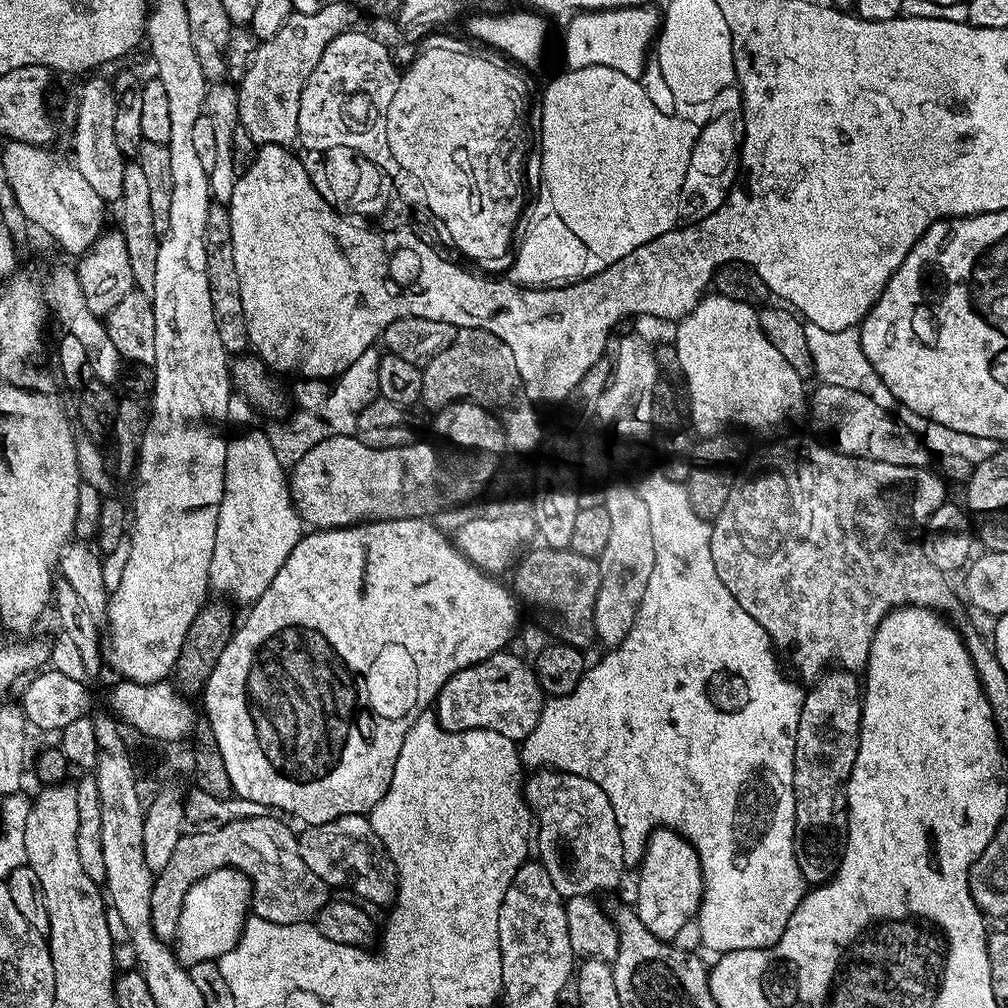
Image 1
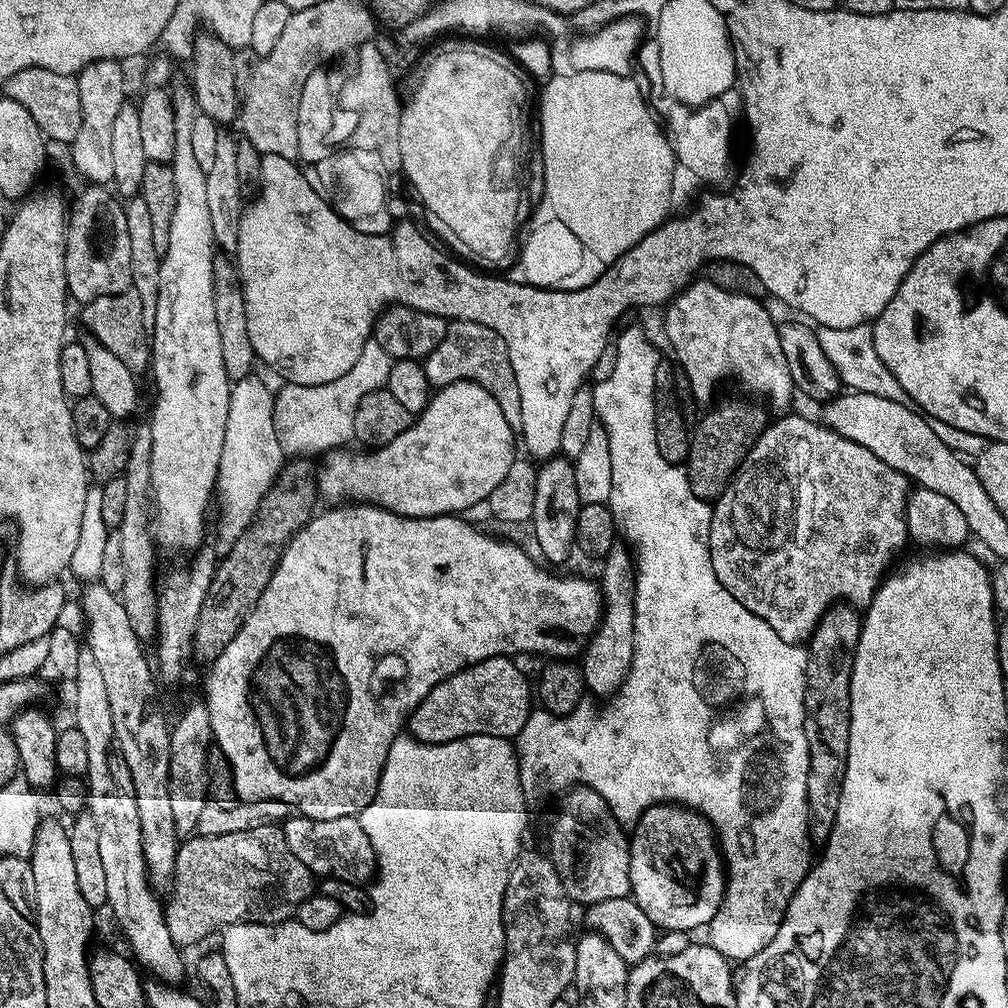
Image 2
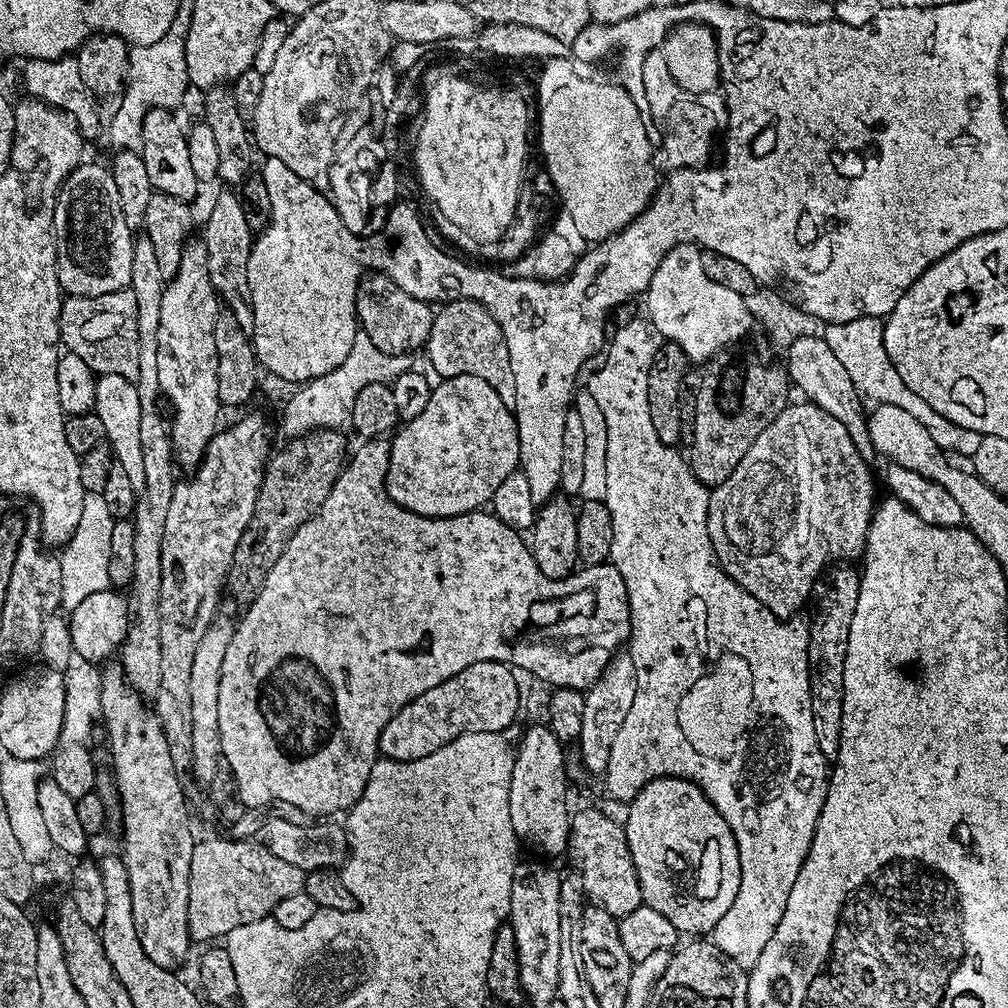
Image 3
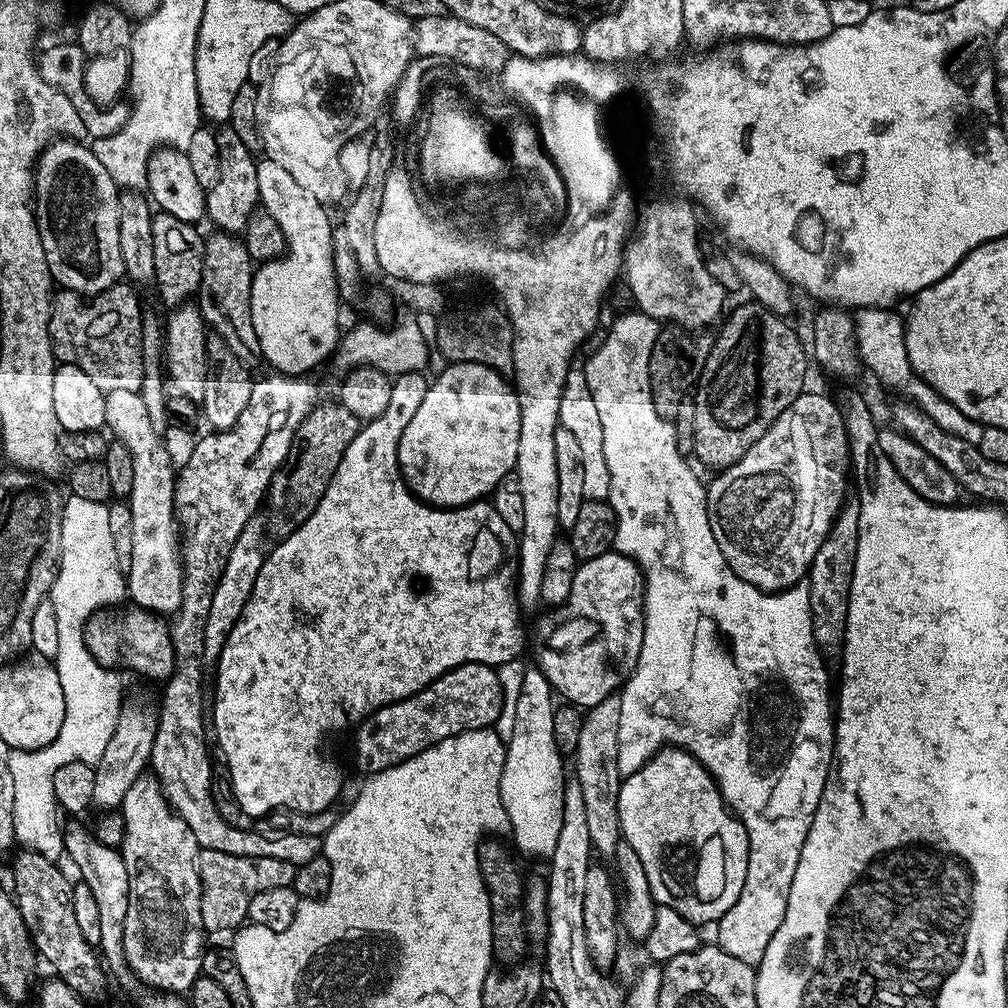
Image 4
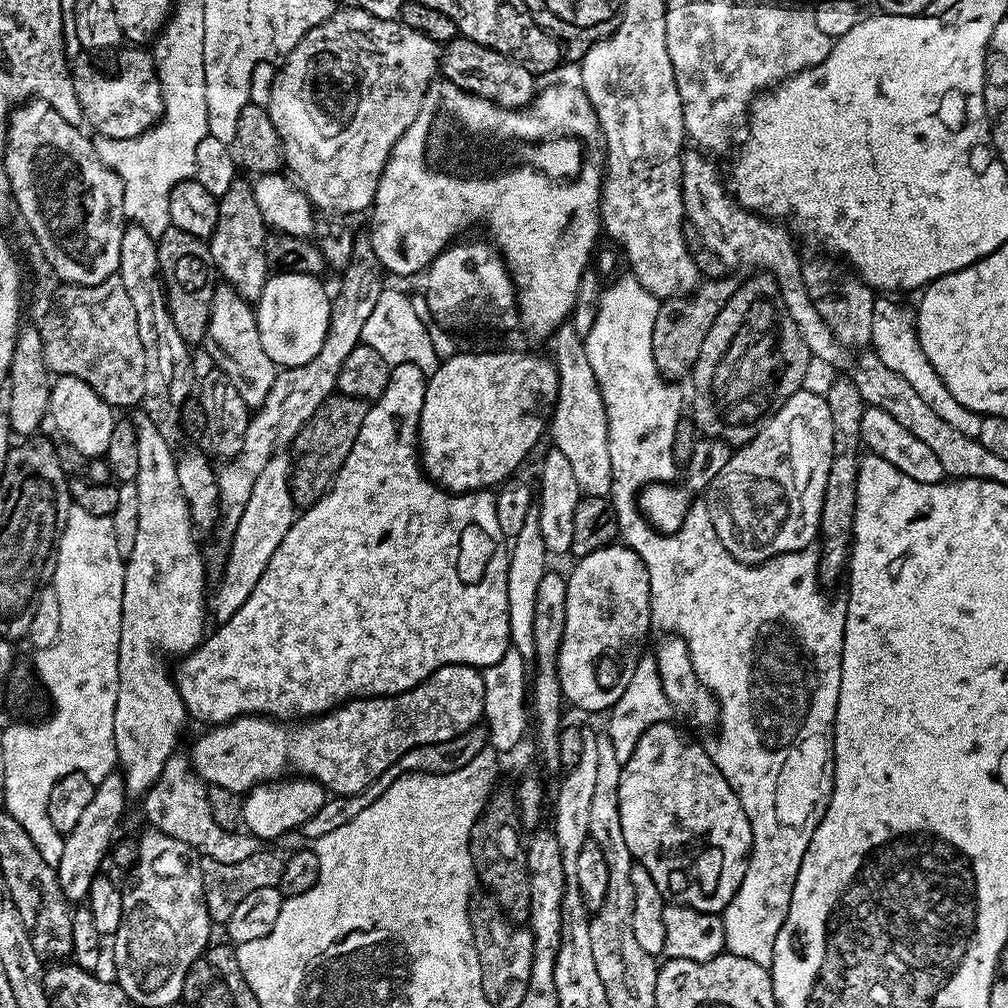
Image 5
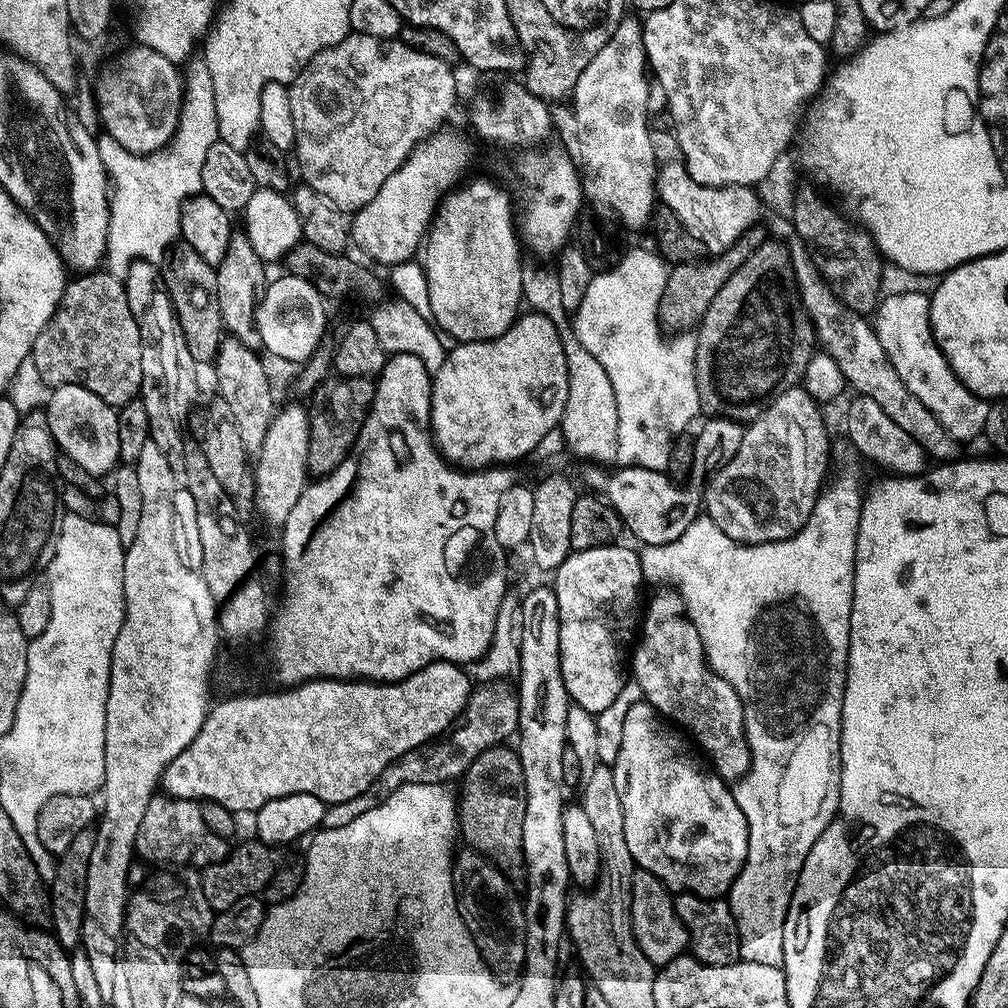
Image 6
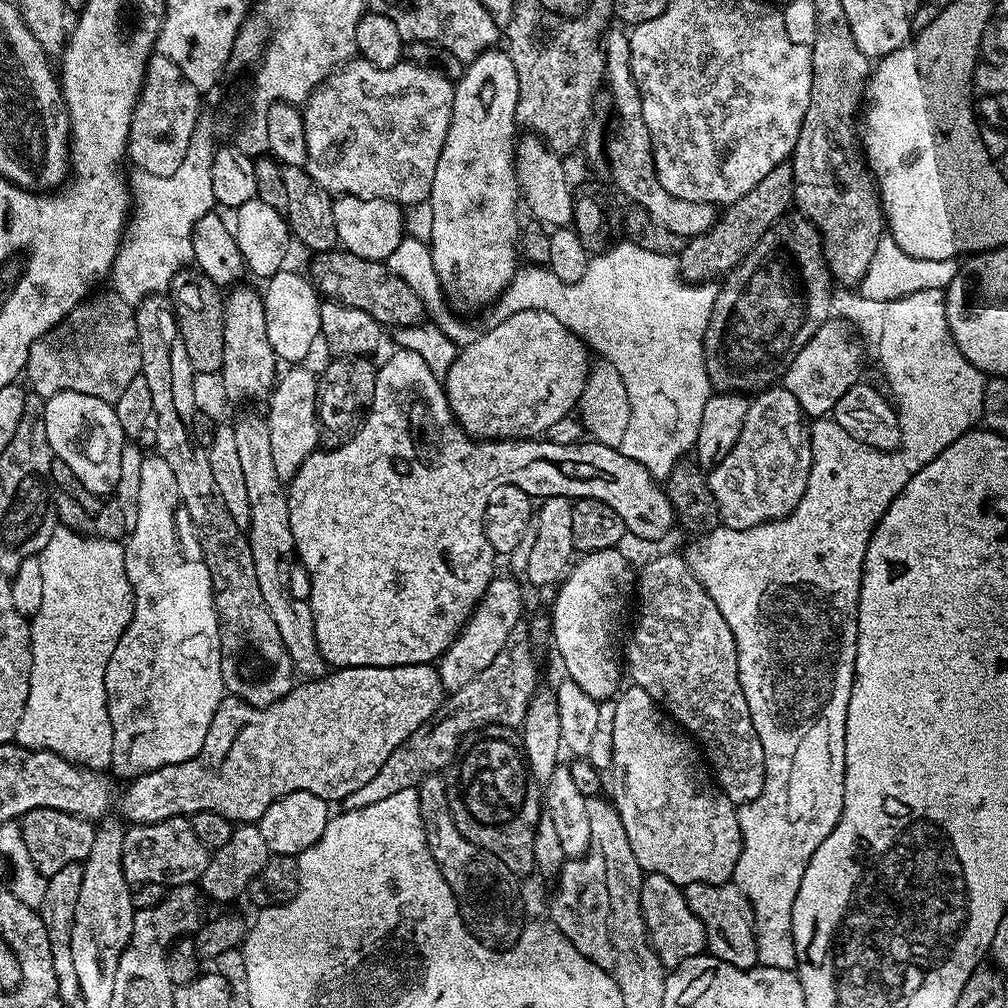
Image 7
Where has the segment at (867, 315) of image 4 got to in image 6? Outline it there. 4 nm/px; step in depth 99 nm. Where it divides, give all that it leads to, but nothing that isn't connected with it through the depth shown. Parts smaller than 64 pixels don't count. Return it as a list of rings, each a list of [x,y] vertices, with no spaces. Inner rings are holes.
[[[929,293],[885,295],[874,313],[874,327],[882,350],[886,350],[894,370],[898,370],[898,378],[902,378],[905,386],[936,415],[944,429],[958,442],[972,440],[976,435],[979,437],[986,426],[989,401],[975,396],[948,365],[932,333]]]

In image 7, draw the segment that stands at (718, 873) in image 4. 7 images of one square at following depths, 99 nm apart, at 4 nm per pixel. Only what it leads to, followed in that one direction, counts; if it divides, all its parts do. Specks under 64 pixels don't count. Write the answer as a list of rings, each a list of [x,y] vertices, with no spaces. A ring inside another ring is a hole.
[[[635,686],[626,688],[615,697],[610,799],[622,818],[622,826],[626,826],[626,838],[630,838],[634,858],[638,858],[645,873],[662,874],[681,886],[729,883],[736,875],[736,863],[740,857],[737,805],[728,801],[728,795],[720,791],[699,747],[679,727],[664,724],[666,716],[656,700],[650,698],[646,690]]]

